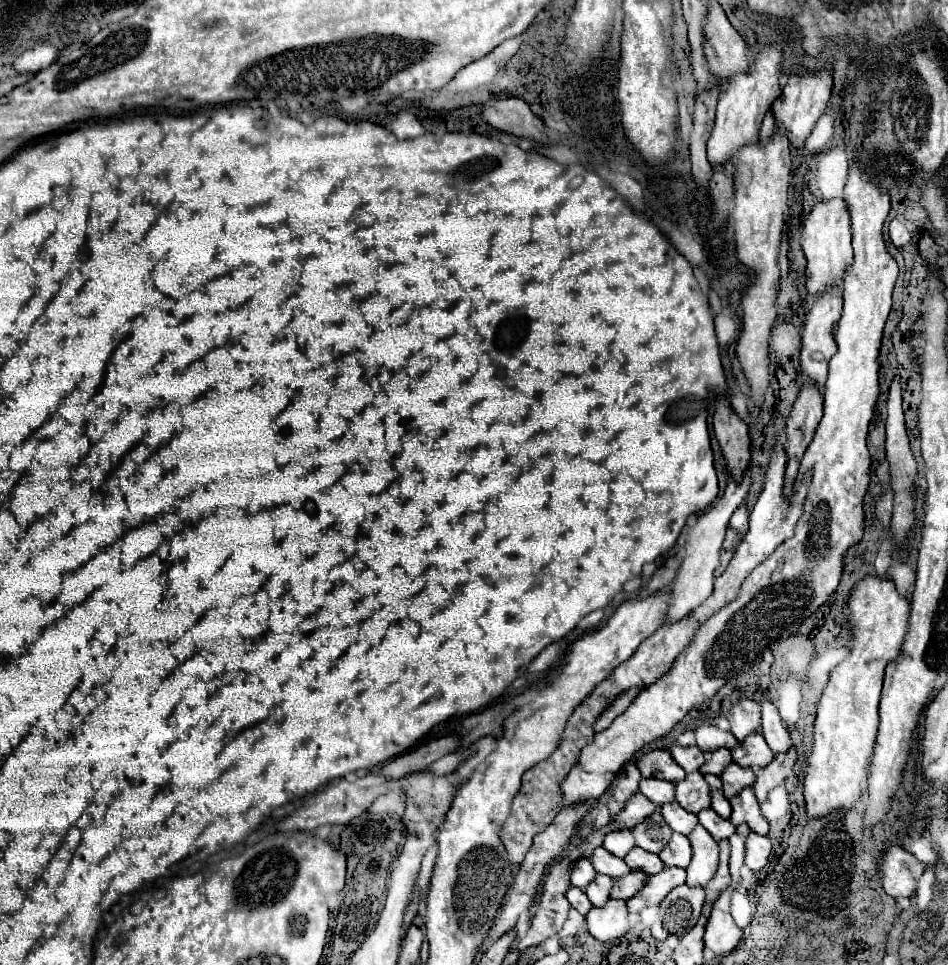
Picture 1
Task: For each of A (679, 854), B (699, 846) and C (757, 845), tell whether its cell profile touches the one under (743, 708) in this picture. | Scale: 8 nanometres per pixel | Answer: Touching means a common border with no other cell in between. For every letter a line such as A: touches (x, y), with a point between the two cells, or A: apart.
A: apart
B: apart
C: apart

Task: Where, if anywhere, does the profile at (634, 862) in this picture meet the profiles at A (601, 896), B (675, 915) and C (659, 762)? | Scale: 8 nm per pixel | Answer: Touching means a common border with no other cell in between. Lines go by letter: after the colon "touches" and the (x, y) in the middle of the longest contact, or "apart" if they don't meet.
A: apart
B: apart
C: apart

